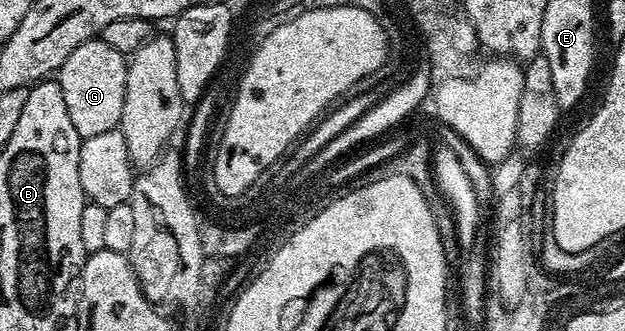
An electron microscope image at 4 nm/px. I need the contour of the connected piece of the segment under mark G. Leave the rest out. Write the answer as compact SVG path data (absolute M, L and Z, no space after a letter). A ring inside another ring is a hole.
M95 37L77 47L56 72L58 84L64 93L64 105L68 105L68 117L72 117L72 125L76 125L76 133L82 140L97 137L99 133L108 133L118 127L120 113L124 113L127 62L127 56L116 53L116 49L112 49L112 45L108 45L101 37Z

